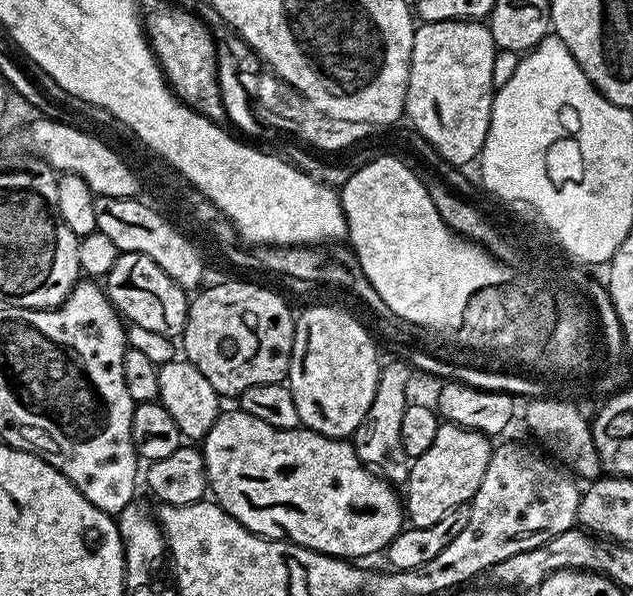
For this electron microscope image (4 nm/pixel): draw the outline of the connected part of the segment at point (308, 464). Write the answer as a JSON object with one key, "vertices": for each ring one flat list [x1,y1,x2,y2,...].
{"vertices":[[234,407,231,413,219,412,216,423,212,423,212,427,205,437,201,438,200,448,206,468,208,489,213,500,229,517,234,517,245,529,259,533,261,537,269,537,272,541,290,541,294,545,311,549,317,553,327,553,329,557,362,559,358,557,370,557,373,553,381,554,392,543,392,539,396,539,396,535,401,533,404,528,404,501,399,490,391,482,385,481,377,473,366,468,362,460,356,455,354,446,349,440,341,437,325,437,305,427,277,429,268,423,264,423,264,419,256,419,256,415,248,415,242,408]]}

